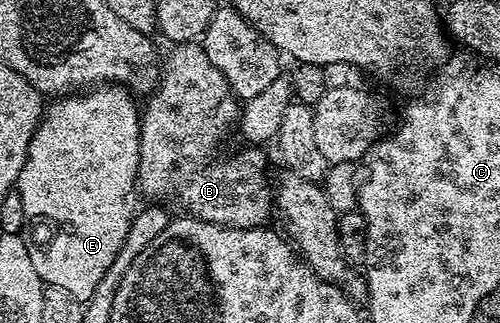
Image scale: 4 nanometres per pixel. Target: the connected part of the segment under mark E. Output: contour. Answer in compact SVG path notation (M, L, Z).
M103 83L92 93L83 93L80 97L75 95L63 95L46 106L43 118L39 120L39 125L35 128L33 139L29 143L29 151L25 163L21 167L21 175L17 182L17 188L21 195L21 203L25 203L25 240L29 259L33 262L33 268L37 275L43 280L44 286L52 285L61 287L62 290L69 291L69 294L76 297L82 303L86 303L97 291L97 283L101 283L105 271L109 271L109 263L117 259L117 251L121 251L121 243L125 243L125 235L129 235L131 220L137 212L135 197L137 198L137 182L139 180L139 122L141 120L140 106L135 106L135 101L126 93L124 86L119 83Z

